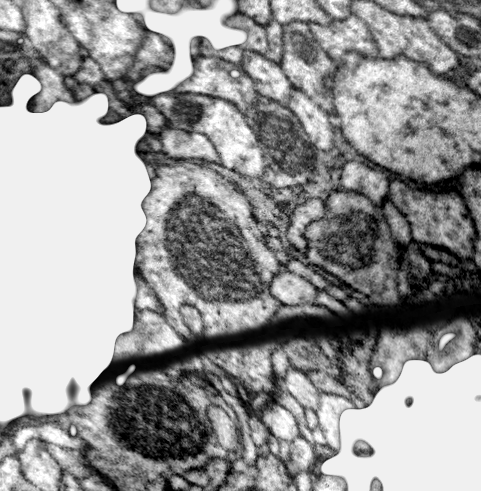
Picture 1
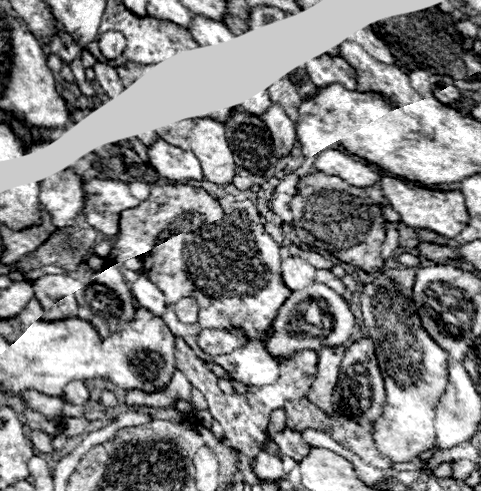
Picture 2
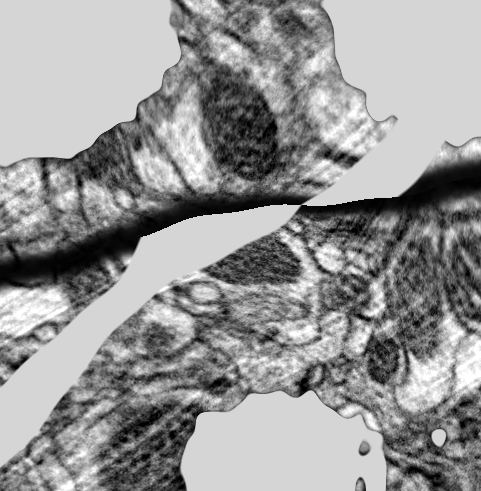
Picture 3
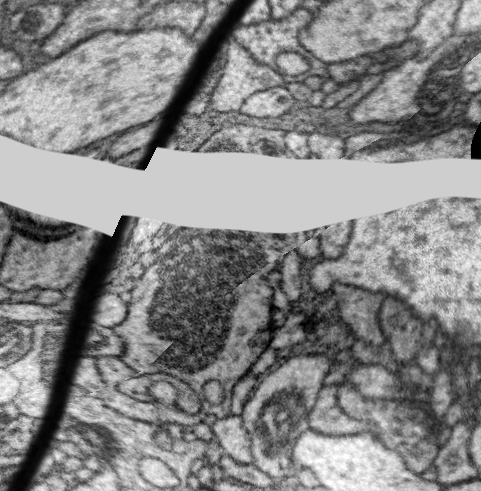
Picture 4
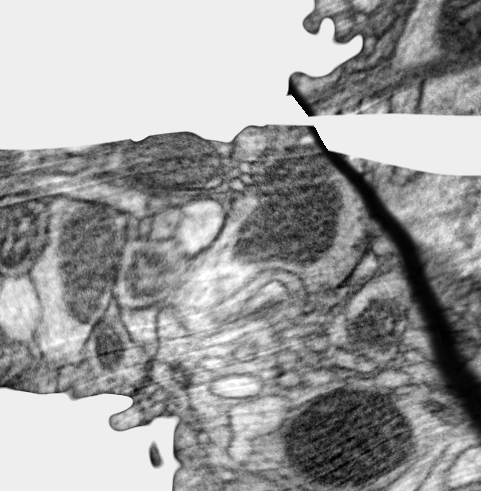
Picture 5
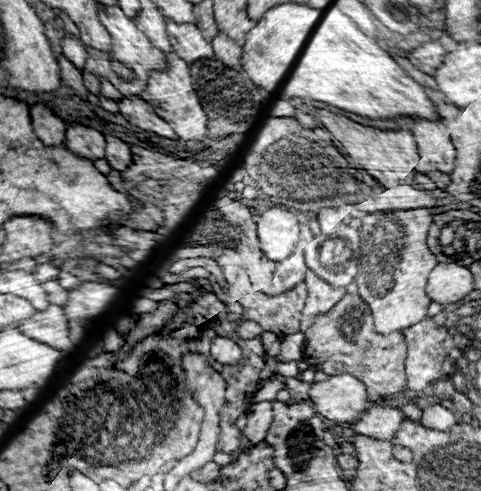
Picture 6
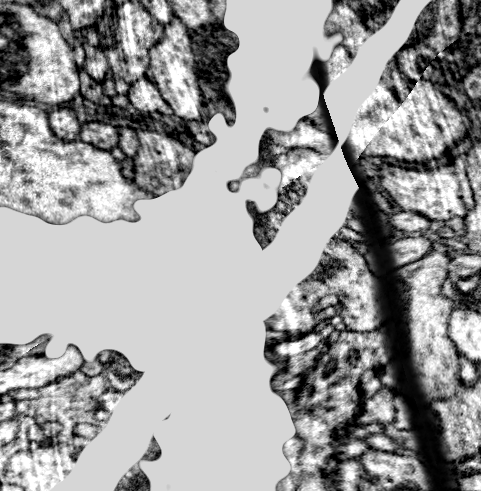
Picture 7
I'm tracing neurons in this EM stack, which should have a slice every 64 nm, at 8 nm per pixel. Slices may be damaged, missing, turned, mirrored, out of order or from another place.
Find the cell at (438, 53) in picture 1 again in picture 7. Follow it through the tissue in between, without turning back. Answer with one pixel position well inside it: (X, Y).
(337, 24)

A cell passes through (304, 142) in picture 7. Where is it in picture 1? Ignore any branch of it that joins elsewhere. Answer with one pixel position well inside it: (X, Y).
(354, 176)

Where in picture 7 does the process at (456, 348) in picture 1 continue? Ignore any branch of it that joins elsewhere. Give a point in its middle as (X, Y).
(474, 335)

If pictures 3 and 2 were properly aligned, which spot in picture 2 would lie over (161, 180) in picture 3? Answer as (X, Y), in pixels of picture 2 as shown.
(179, 165)

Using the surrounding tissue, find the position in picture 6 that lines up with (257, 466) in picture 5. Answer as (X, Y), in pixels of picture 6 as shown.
(196, 443)

